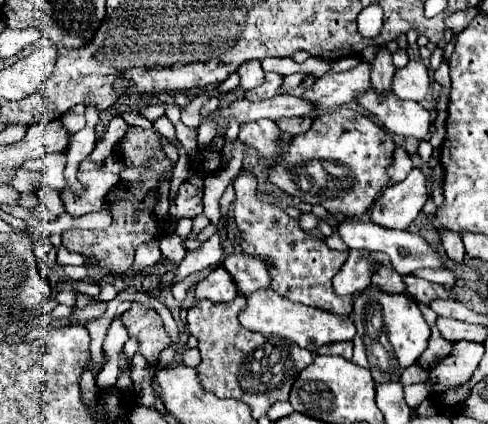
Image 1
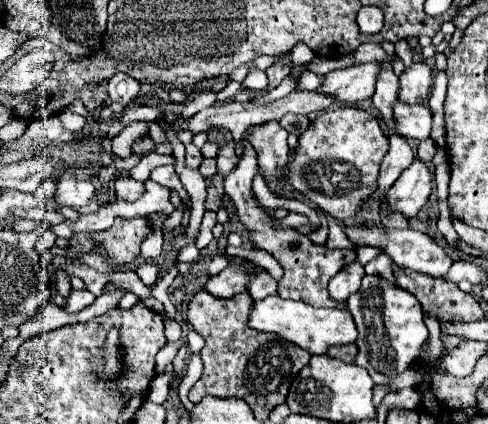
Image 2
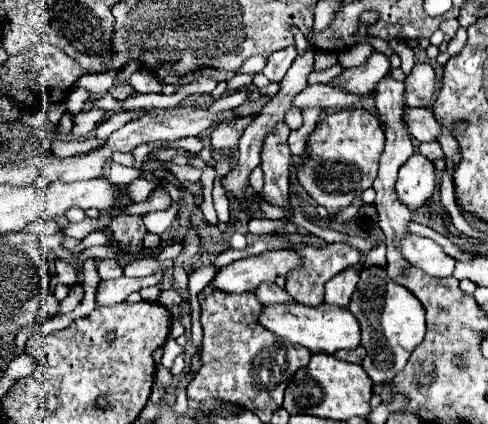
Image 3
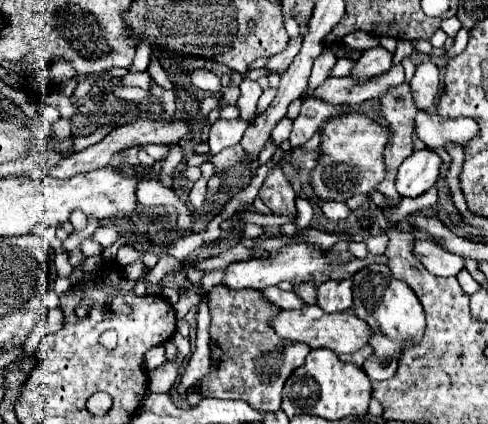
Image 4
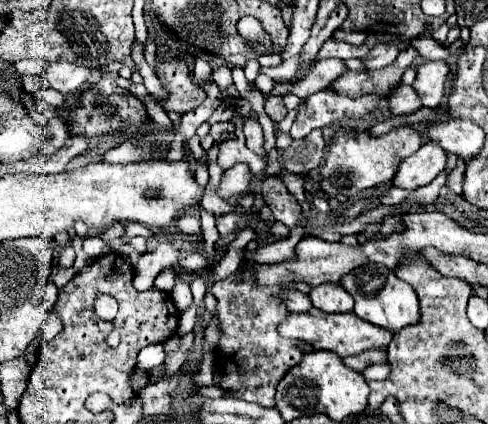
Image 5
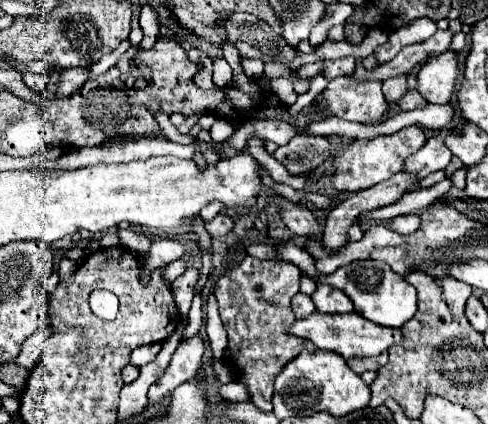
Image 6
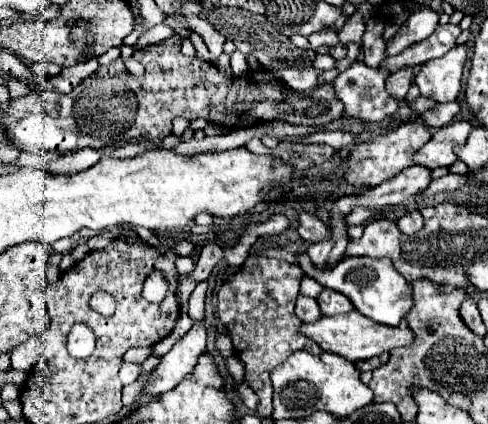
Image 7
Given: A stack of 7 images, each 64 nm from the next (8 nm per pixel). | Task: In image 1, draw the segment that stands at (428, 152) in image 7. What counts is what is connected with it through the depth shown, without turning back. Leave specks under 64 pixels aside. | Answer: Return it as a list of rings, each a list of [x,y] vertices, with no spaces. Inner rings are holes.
[[[412,168],[406,180],[388,186],[380,198],[372,204],[372,222],[380,224],[384,228],[396,228],[396,230],[406,230],[408,224],[418,216],[422,206],[428,200],[428,178],[420,168]]]

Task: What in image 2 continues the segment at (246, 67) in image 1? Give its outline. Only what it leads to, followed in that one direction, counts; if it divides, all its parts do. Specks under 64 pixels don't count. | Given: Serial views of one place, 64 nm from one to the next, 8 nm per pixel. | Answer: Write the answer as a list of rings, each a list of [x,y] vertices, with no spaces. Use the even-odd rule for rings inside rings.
[[[252,68],[244,80],[244,88],[256,88],[256,90],[264,90],[268,86],[268,78],[262,70]]]

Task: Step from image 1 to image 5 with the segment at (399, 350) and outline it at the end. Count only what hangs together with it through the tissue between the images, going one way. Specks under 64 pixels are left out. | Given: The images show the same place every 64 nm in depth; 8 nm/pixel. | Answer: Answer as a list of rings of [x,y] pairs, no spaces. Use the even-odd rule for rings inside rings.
[[[364,264],[360,268],[354,268],[352,272],[348,272],[348,276],[340,278],[340,286],[344,286],[348,294],[354,298],[356,316],[392,332],[400,332],[400,328],[414,324],[420,316],[418,296],[414,288],[408,282],[400,280],[390,268],[384,268],[380,264]],[[376,364],[376,366],[370,366],[368,370],[364,370],[362,372],[362,376],[364,376],[364,380],[384,380],[386,376],[388,376],[388,364]]]

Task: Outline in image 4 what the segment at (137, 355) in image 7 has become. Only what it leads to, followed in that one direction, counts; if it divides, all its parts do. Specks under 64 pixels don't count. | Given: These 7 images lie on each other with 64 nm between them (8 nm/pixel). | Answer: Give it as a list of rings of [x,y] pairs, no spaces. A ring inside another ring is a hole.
[[[162,344],[150,348],[150,350],[144,354],[144,368],[146,368],[146,372],[162,366],[164,360],[166,360],[166,352],[164,352],[164,346],[162,346]]]

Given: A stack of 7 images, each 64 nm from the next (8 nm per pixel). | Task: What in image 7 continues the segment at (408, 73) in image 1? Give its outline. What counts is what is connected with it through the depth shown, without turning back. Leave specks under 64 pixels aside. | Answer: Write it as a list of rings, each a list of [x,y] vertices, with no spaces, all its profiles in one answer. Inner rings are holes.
[[[456,44],[452,52],[436,60],[428,60],[414,78],[416,86],[420,88],[420,94],[436,102],[456,100],[462,90],[460,84],[462,84],[466,54],[468,54],[468,46]]]

